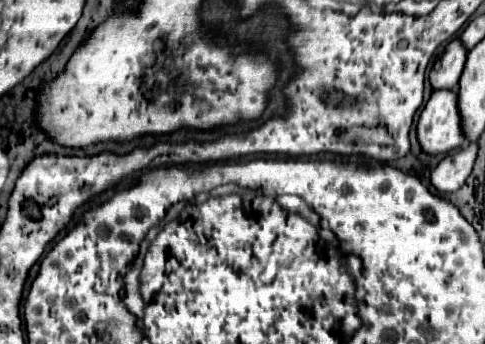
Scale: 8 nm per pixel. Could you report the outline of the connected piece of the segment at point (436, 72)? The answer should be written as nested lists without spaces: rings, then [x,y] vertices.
[[[459,38],[451,40],[445,52],[441,54],[441,58],[431,68],[429,74],[431,86],[435,90],[455,90],[465,66],[465,58],[467,58],[467,50],[463,48],[461,40]]]

